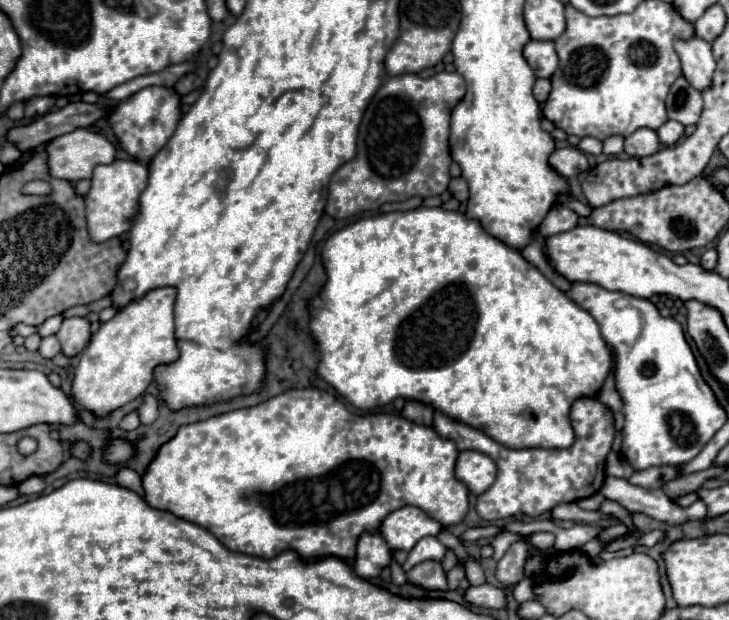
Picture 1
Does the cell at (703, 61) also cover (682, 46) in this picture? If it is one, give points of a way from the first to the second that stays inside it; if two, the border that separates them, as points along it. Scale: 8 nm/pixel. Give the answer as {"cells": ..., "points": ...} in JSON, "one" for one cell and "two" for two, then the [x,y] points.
{"cells":"one","points":[[700,64]]}

